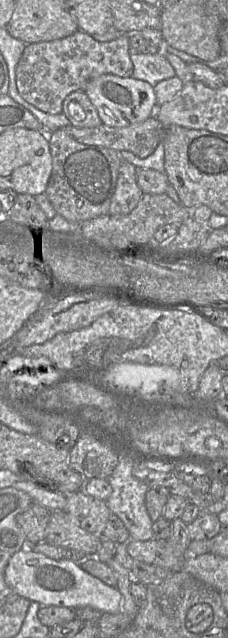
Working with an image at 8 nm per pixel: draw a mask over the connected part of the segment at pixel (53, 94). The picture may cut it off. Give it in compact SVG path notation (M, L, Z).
M78 30L62 39L27 44L16 67L16 86L20 95L36 108L49 114L60 114L67 95L84 91L91 80L104 74L132 77L128 35L120 35L110 42L99 42Z

